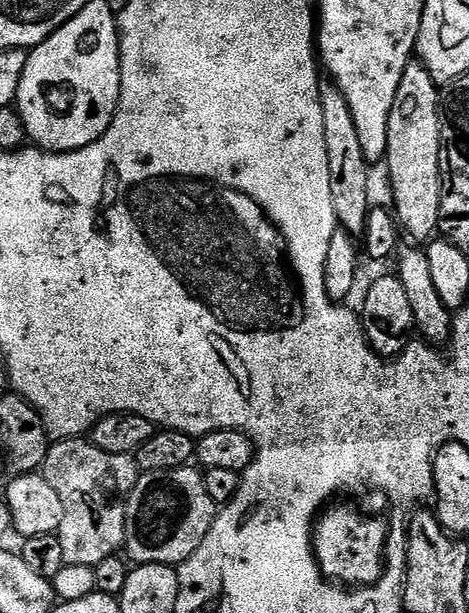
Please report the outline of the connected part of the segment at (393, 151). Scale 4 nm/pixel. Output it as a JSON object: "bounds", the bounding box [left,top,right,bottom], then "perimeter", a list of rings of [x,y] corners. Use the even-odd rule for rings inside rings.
{"bounds":[384,60,444,238],"perimeter":[[[412,60],[408,68],[404,68],[404,76],[400,80],[400,92],[396,92],[392,112],[388,116],[388,148],[384,159],[385,165],[390,165],[390,182],[394,185],[393,213],[403,231],[406,230],[414,238],[435,237],[439,229],[438,209],[442,203],[444,189],[444,143],[442,127],[444,125],[444,110],[438,107],[439,83],[432,80],[428,68],[420,60]]]}

